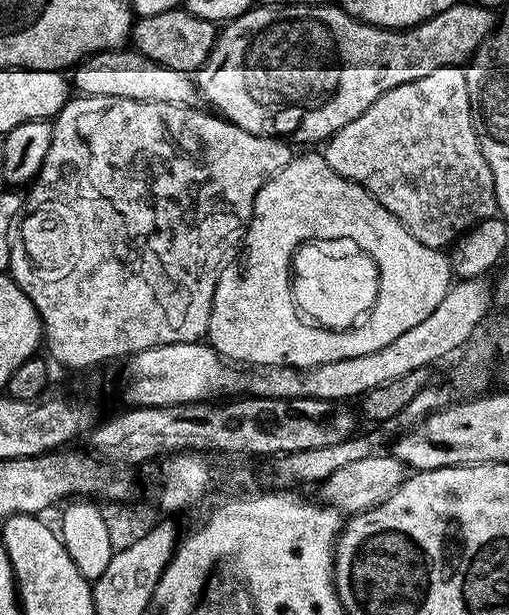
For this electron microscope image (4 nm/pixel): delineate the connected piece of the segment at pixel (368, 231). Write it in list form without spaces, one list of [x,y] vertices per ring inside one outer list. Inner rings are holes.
[[[319,152],[304,153],[293,156],[291,163],[286,167],[282,167],[282,171],[278,171],[278,175],[274,175],[262,187],[262,191],[258,191],[256,202],[254,203],[254,211],[252,212],[252,222],[248,224],[248,230],[244,233],[244,240],[238,249],[238,256],[234,263],[229,264],[220,272],[218,279],[218,287],[214,291],[214,303],[210,311],[210,323],[208,324],[208,332],[206,334],[207,344],[212,345],[223,357],[227,357],[233,363],[239,363],[244,367],[255,367],[257,365],[289,365],[295,369],[312,369],[316,365],[322,363],[334,363],[338,359],[354,359],[354,355],[370,355],[370,351],[382,351],[382,347],[386,347],[388,343],[394,343],[398,339],[398,335],[406,335],[406,331],[410,331],[410,327],[414,327],[417,323],[422,323],[422,319],[426,319],[426,315],[430,315],[430,311],[434,311],[434,307],[438,307],[438,303],[442,303],[442,299],[448,293],[449,285],[453,284],[454,274],[452,266],[448,263],[448,258],[441,250],[426,247],[426,243],[418,243],[418,239],[414,239],[414,235],[410,235],[410,231],[406,231],[406,227],[402,227],[402,223],[394,215],[390,215],[390,211],[386,211],[386,207],[382,207],[382,203],[378,203],[364,188],[358,183],[354,183],[350,179],[346,179],[342,175],[338,175],[338,171],[334,171],[334,167],[330,167],[330,163],[326,163],[326,159]],[[323,238],[330,239],[350,239],[362,247],[362,251],[366,251],[374,259],[374,263],[380,272],[380,287],[377,291],[376,302],[386,309],[386,327],[382,331],[382,327],[368,327],[368,331],[364,331],[360,339],[360,343],[344,343],[338,353],[336,349],[328,351],[328,333],[320,333],[316,330],[306,329],[296,321],[293,317],[292,310],[297,307],[292,296],[292,256],[296,253],[299,245],[305,245],[306,242]]]

